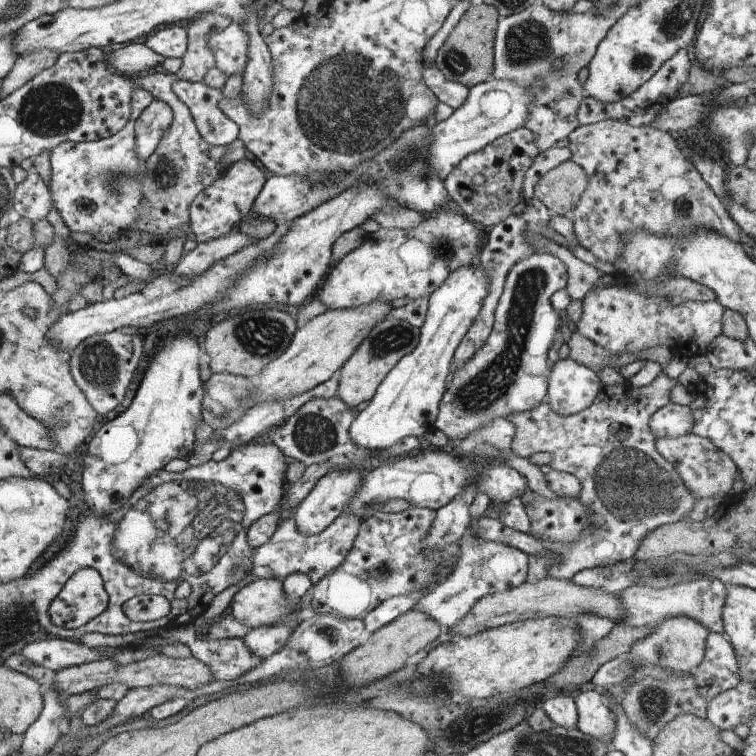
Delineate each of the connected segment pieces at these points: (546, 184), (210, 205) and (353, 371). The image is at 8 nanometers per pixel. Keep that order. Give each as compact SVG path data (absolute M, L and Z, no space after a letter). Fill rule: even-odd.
M574 161L560 163L547 172L534 187L536 196L554 215L568 214L589 187L589 176Z
M244 159L232 163L224 170L220 179L216 179L194 199L189 208L189 225L195 241L198 244L210 242L210 240L216 240L221 236L226 236L230 231L238 229L239 224L252 213L253 204L256 202L257 196L261 194L265 183L264 173L254 161Z
M386 317L369 332L364 342L354 351L352 358L340 369L341 377L336 396L344 400L350 408L361 408L377 394L378 387L389 372L417 347L420 336L420 329L407 321Z

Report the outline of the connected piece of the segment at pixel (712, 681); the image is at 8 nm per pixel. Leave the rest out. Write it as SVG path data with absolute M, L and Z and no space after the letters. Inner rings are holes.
M709 633L704 658L693 673L698 694L704 700L710 702L718 694L738 686L741 679L737 657L726 634Z

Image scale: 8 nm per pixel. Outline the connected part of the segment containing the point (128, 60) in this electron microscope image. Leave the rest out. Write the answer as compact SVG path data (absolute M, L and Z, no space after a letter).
M138 42L106 53L106 64L114 71L126 76L138 74L138 72L158 70L164 62L164 56L154 52L149 45Z

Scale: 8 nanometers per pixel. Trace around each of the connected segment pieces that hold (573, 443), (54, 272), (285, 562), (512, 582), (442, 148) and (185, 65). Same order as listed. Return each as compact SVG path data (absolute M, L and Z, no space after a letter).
M660 372L648 386L634 388L627 381L610 386L602 386L590 407L562 416L556 411L552 401L545 401L532 410L514 412L508 420L514 424L516 432L512 450L516 456L527 459L536 452L552 454L551 467L557 471L573 474L582 482L579 499L589 508L588 523L579 540L558 551L556 560L550 563L546 577L570 579L578 571L592 567L608 567L632 559L640 542L654 527L682 520L696 504L697 495L682 480L680 473L657 450L653 435L652 416L670 404L670 394L677 379Z
M52 202L52 208L48 212L47 219L54 226L54 234L56 236L54 236L54 242L45 250L44 267L51 276L57 279L58 276L64 274L64 270L68 268L68 264L71 261L71 254L66 248L66 244L64 244L66 238L70 236L71 230L68 230L60 213L54 208L54 202Z
M342 511L320 534L308 536L297 528L297 518L288 515L280 520L272 538L266 544L255 548L250 574L254 574L256 578L283 581L289 575L302 573L309 576L315 585L349 558L362 524L363 521L358 516Z
M466 528L460 540L462 550L456 567L444 582L438 584L430 594L426 594L413 608L428 613L444 630L461 622L480 598L520 586L527 580L529 556L525 552L498 542L484 542L470 530L472 528Z
M491 78L469 88L464 104L454 109L448 119L431 126L433 142L429 146L428 164L432 172L438 173L438 176L444 181L466 156L481 151L500 136L524 127L526 120L532 115L532 106L530 88L524 88L511 80Z
M204 12L202 16L196 16L184 24L188 30L189 44L188 50L182 57L182 66L175 74L177 80L203 82L208 71L215 67L214 52L210 50L208 40L214 31L222 32L232 21L228 16Z

